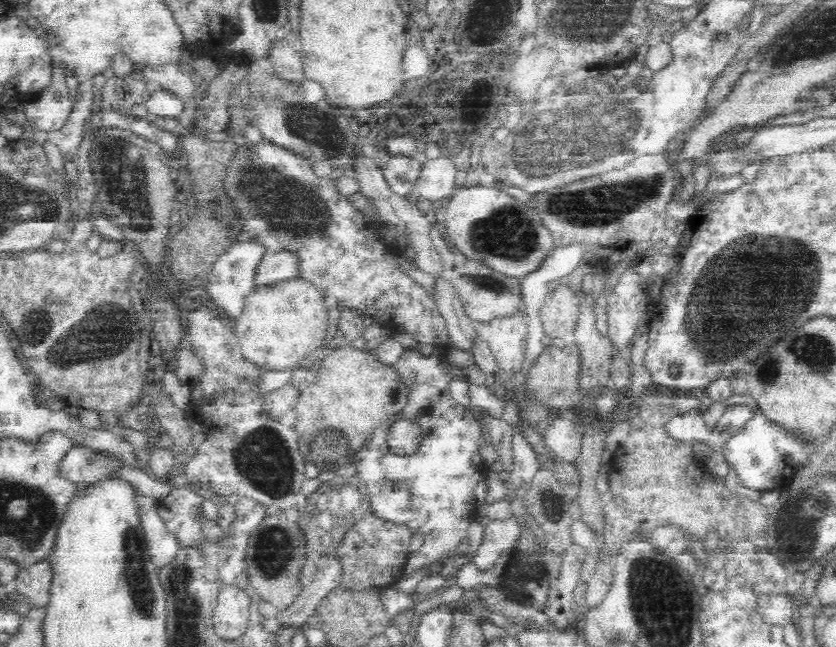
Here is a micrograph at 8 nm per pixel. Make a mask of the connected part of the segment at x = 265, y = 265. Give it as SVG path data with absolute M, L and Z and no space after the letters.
M266 251L260 264L256 267L254 290L260 287L274 286L274 284L297 277L297 266L298 258L289 252Z

